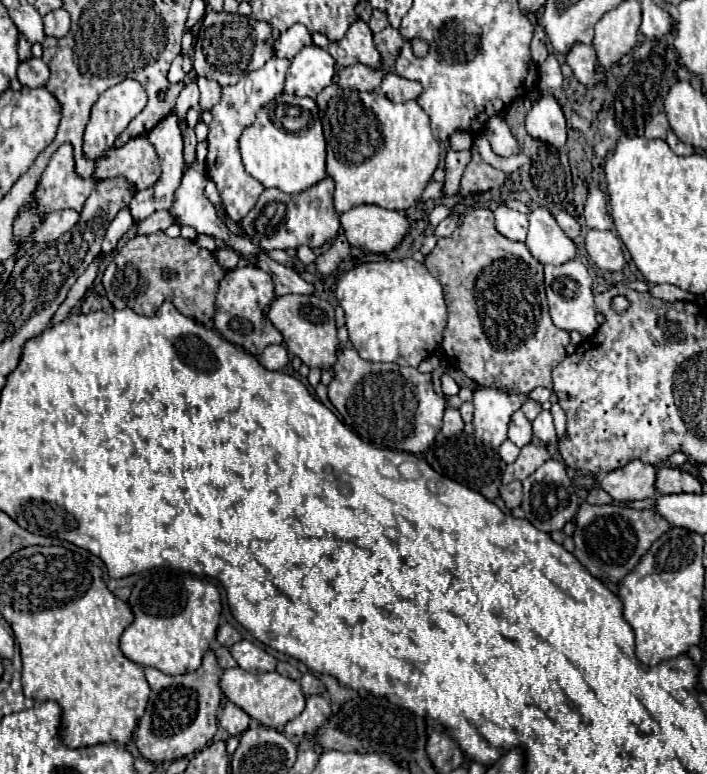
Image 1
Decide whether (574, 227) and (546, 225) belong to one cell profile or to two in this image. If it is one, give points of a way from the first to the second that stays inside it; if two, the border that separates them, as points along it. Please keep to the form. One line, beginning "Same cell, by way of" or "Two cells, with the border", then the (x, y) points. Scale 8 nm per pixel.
Two cells, with the border (554, 212), (558, 226), (562, 228), (562, 230), (566, 233), (566, 236), (568, 236), (568, 238), (576, 240)

